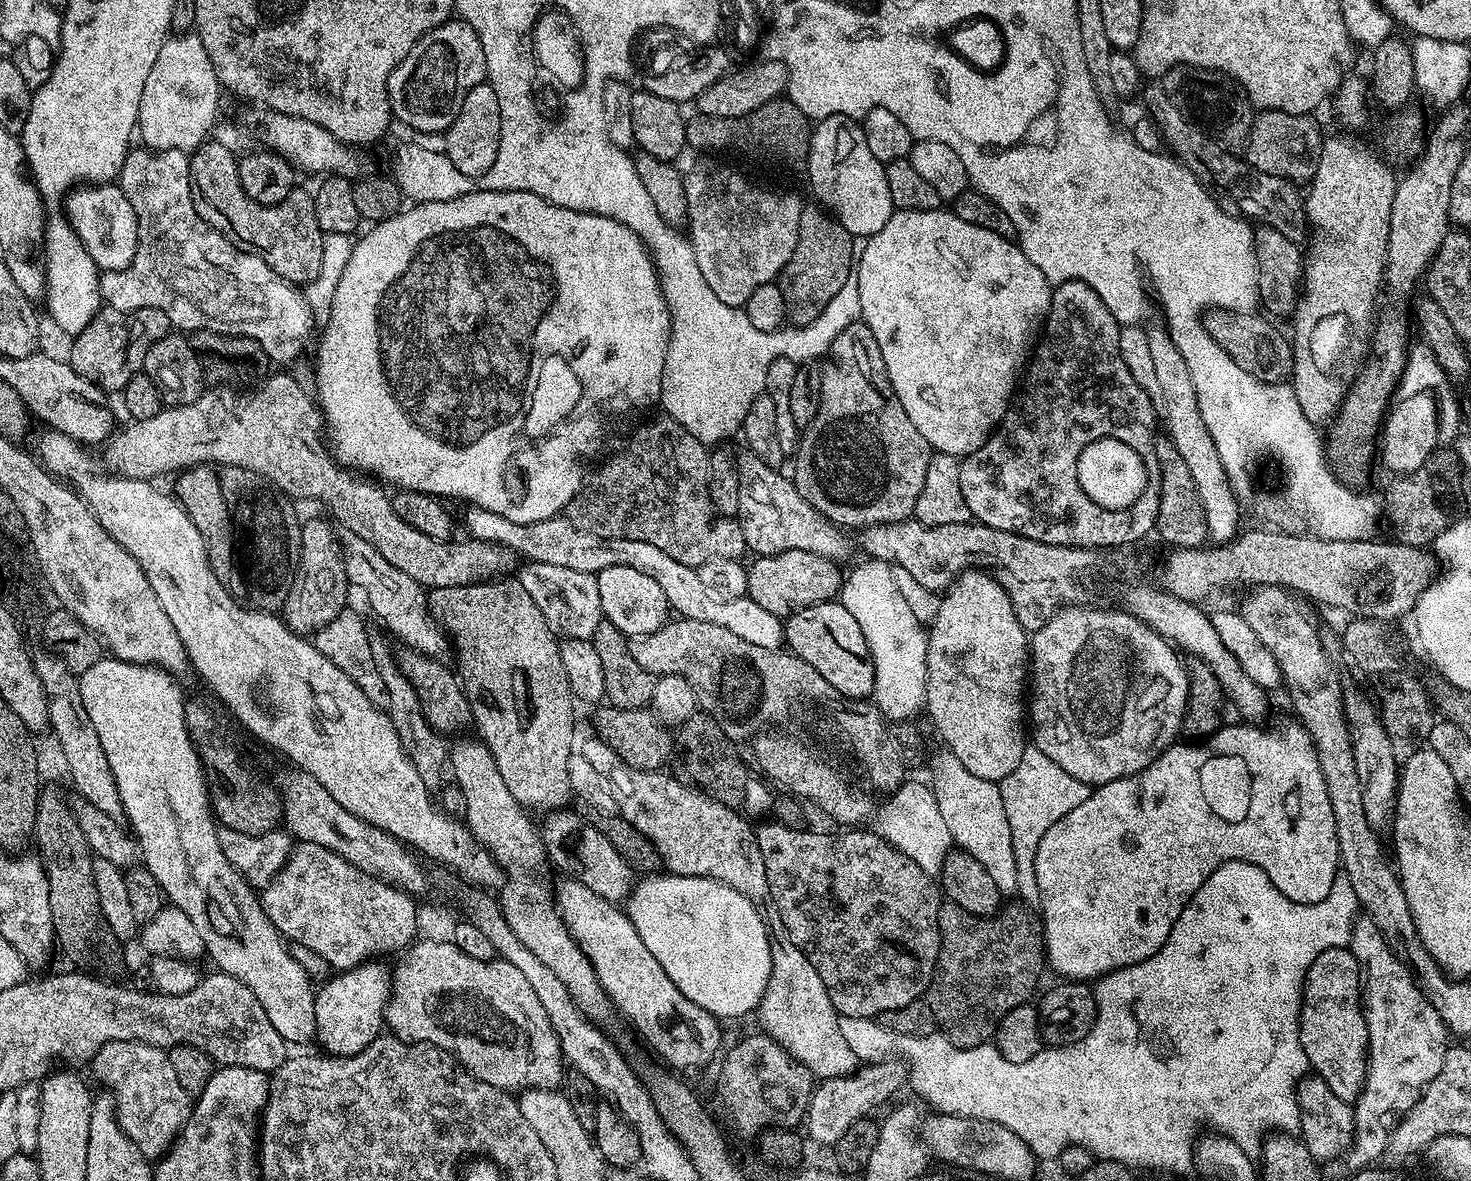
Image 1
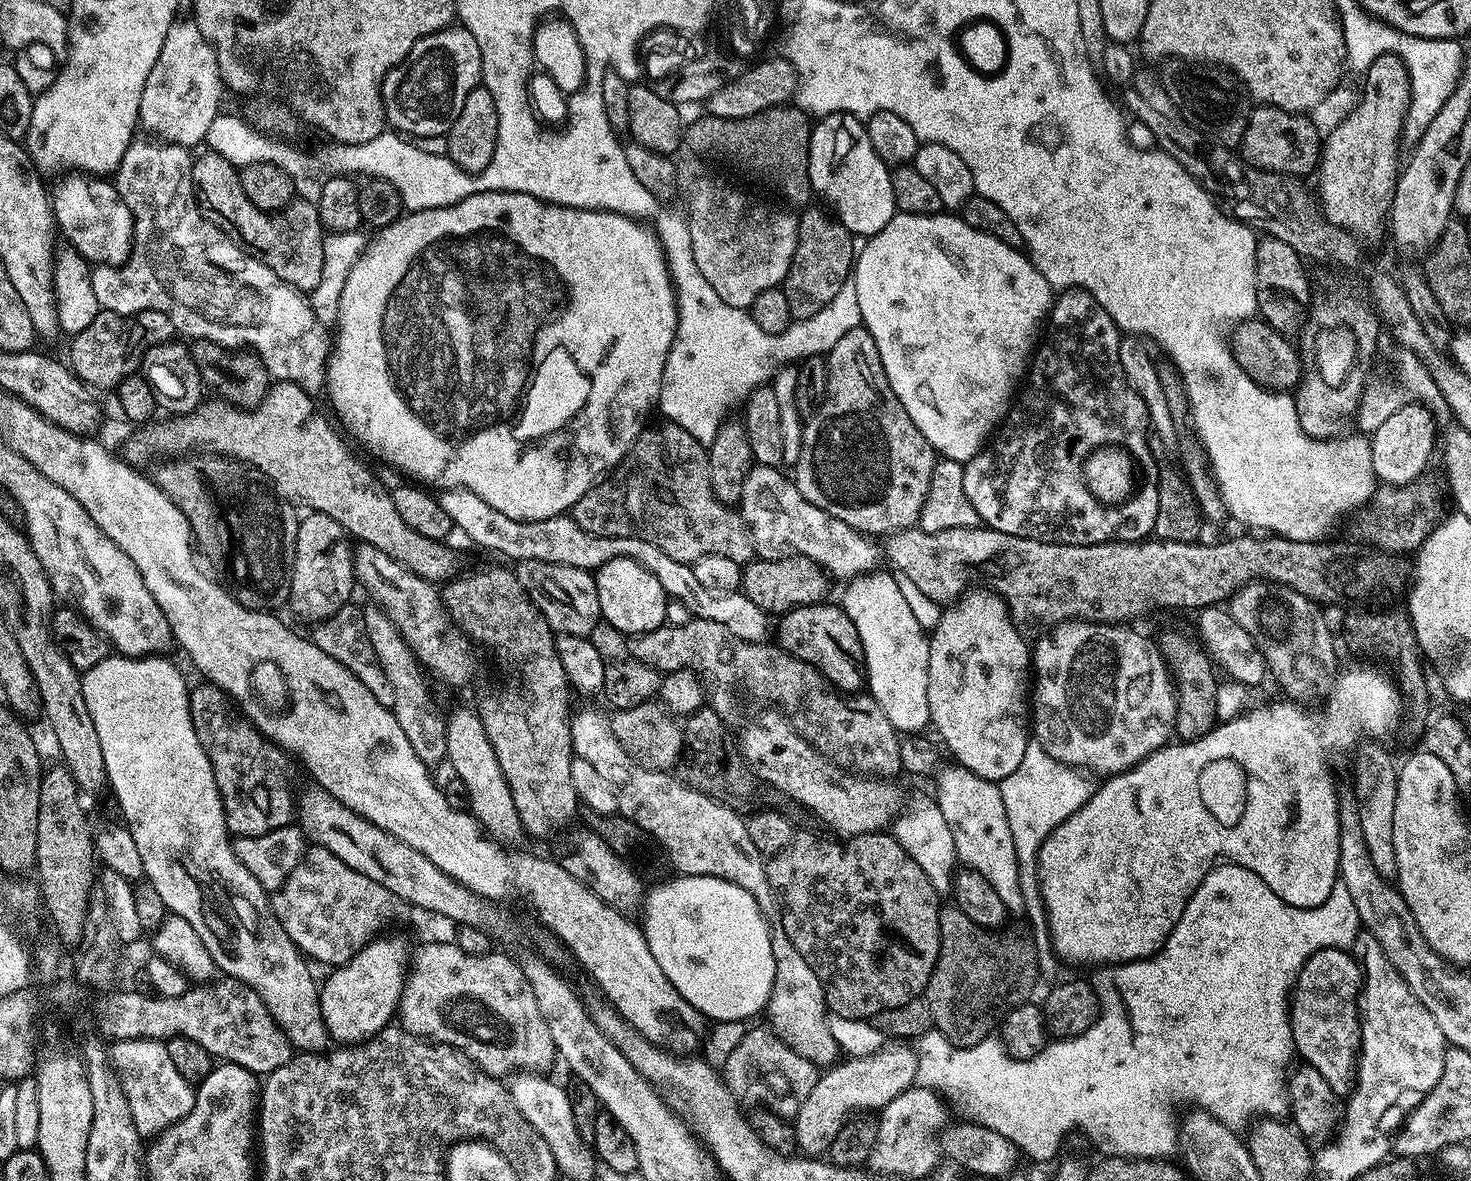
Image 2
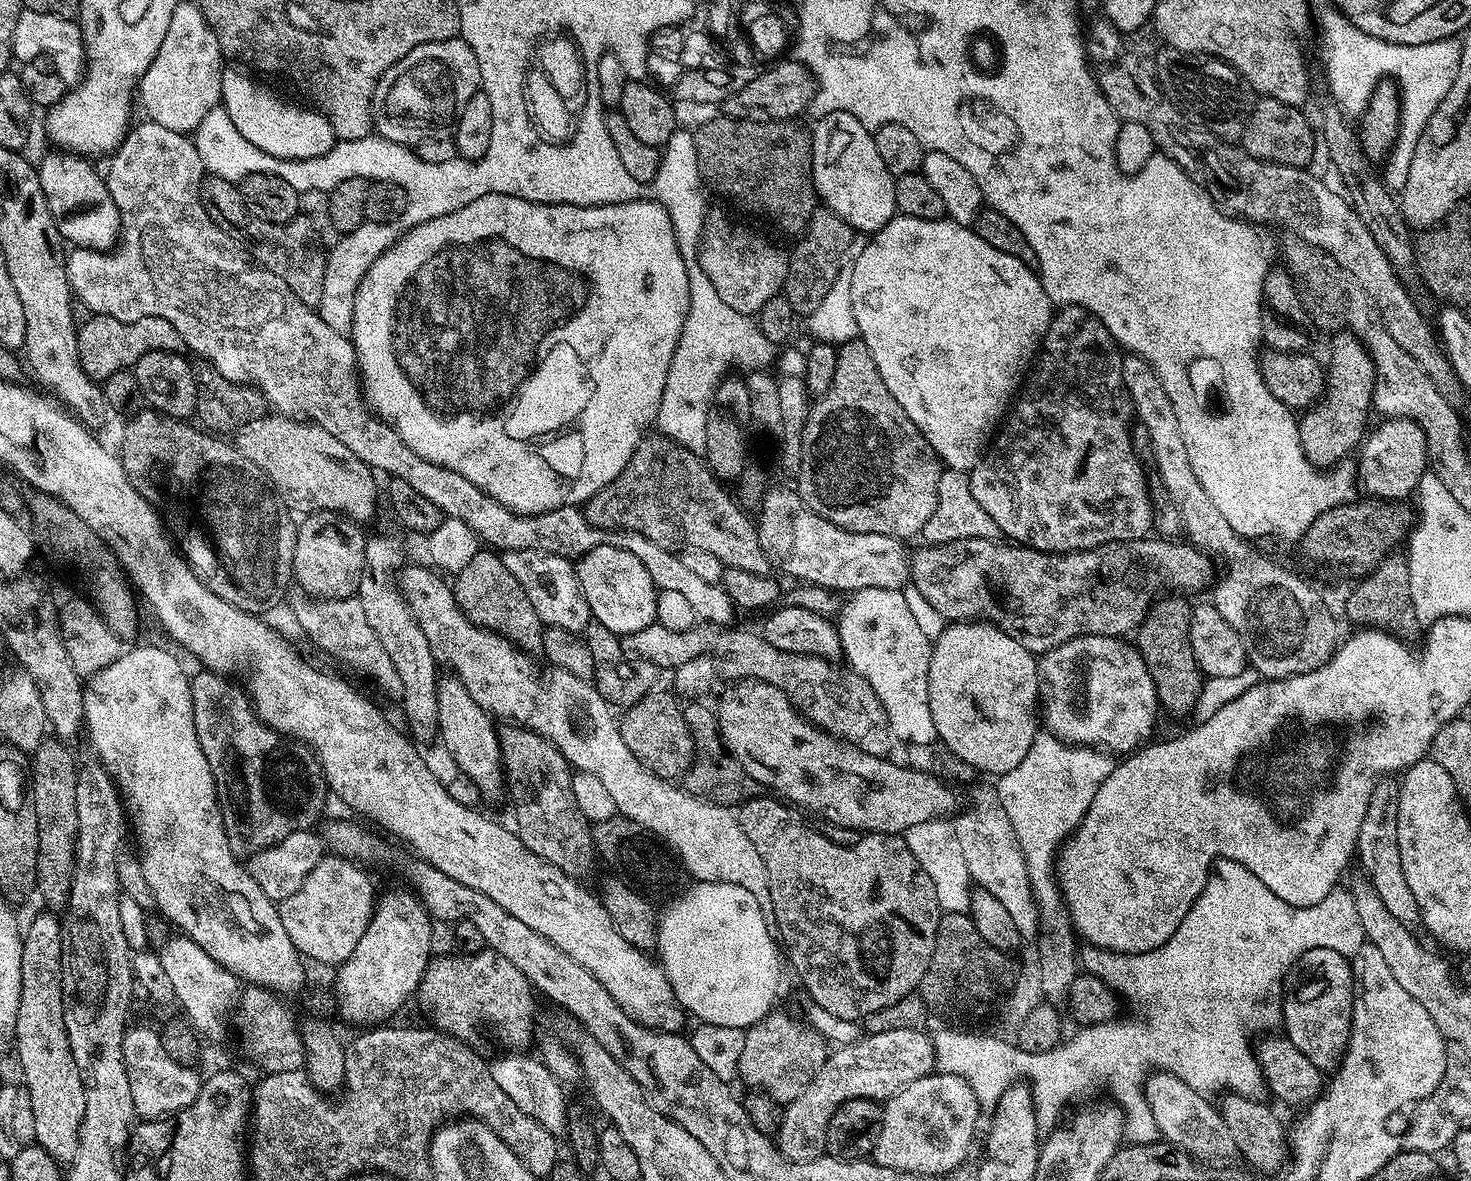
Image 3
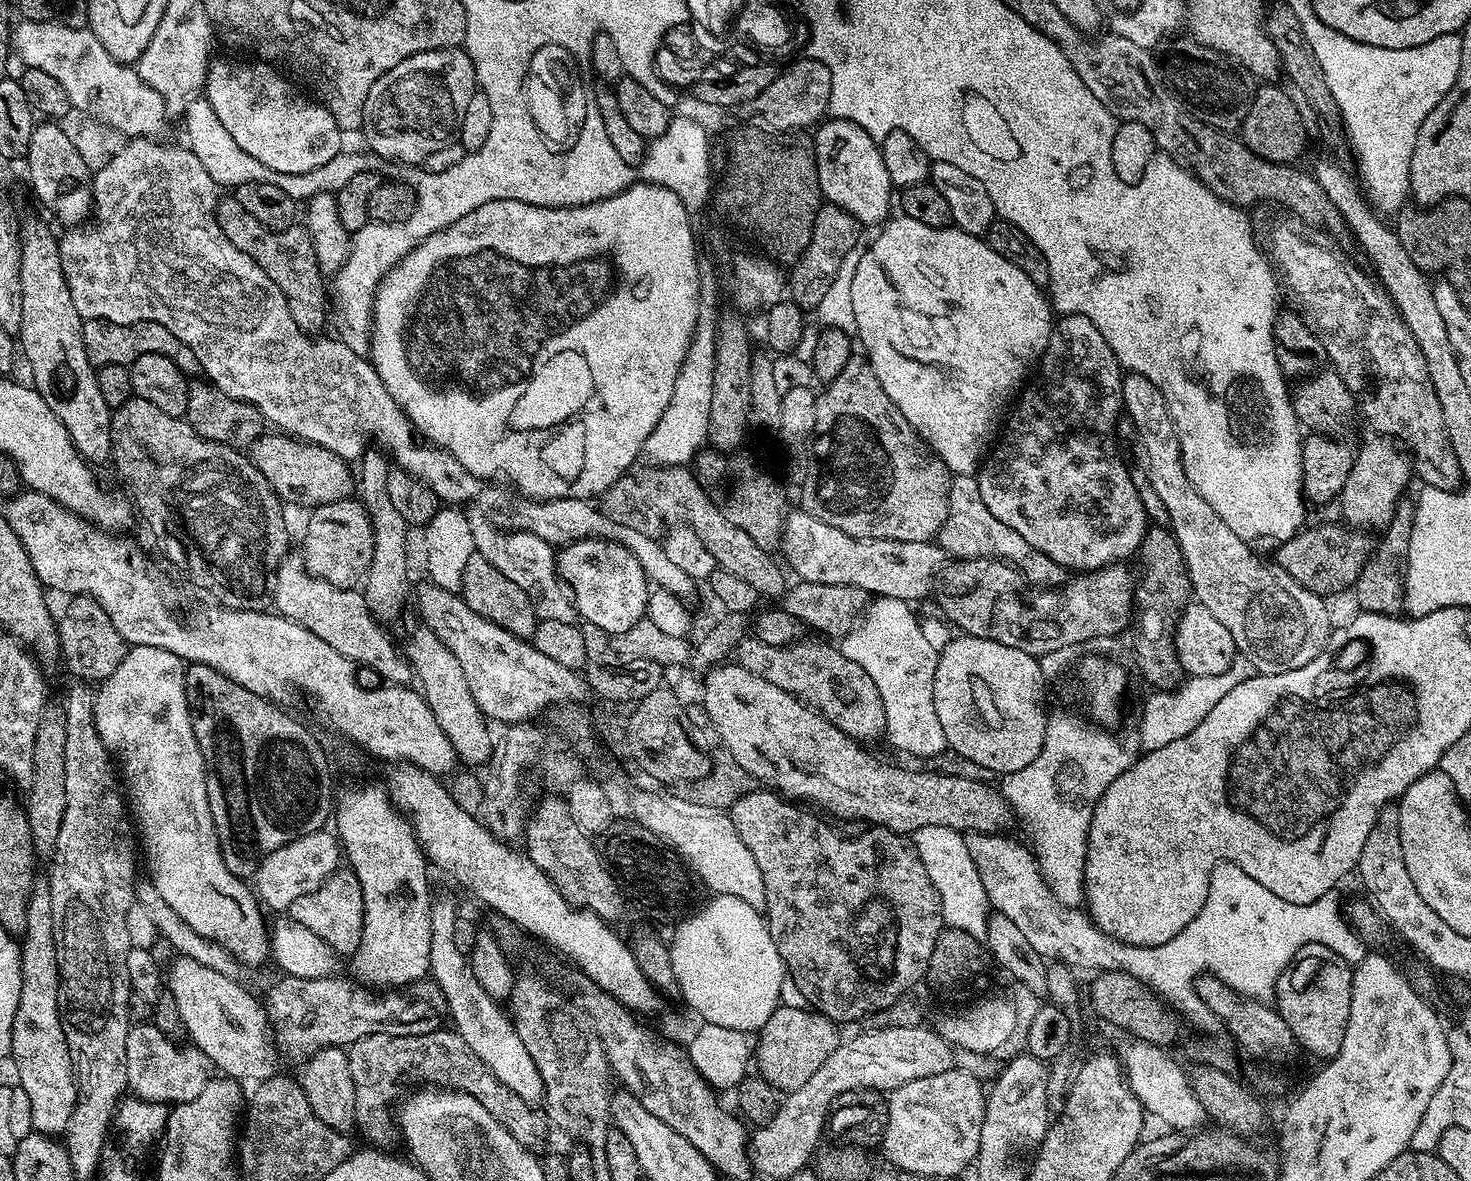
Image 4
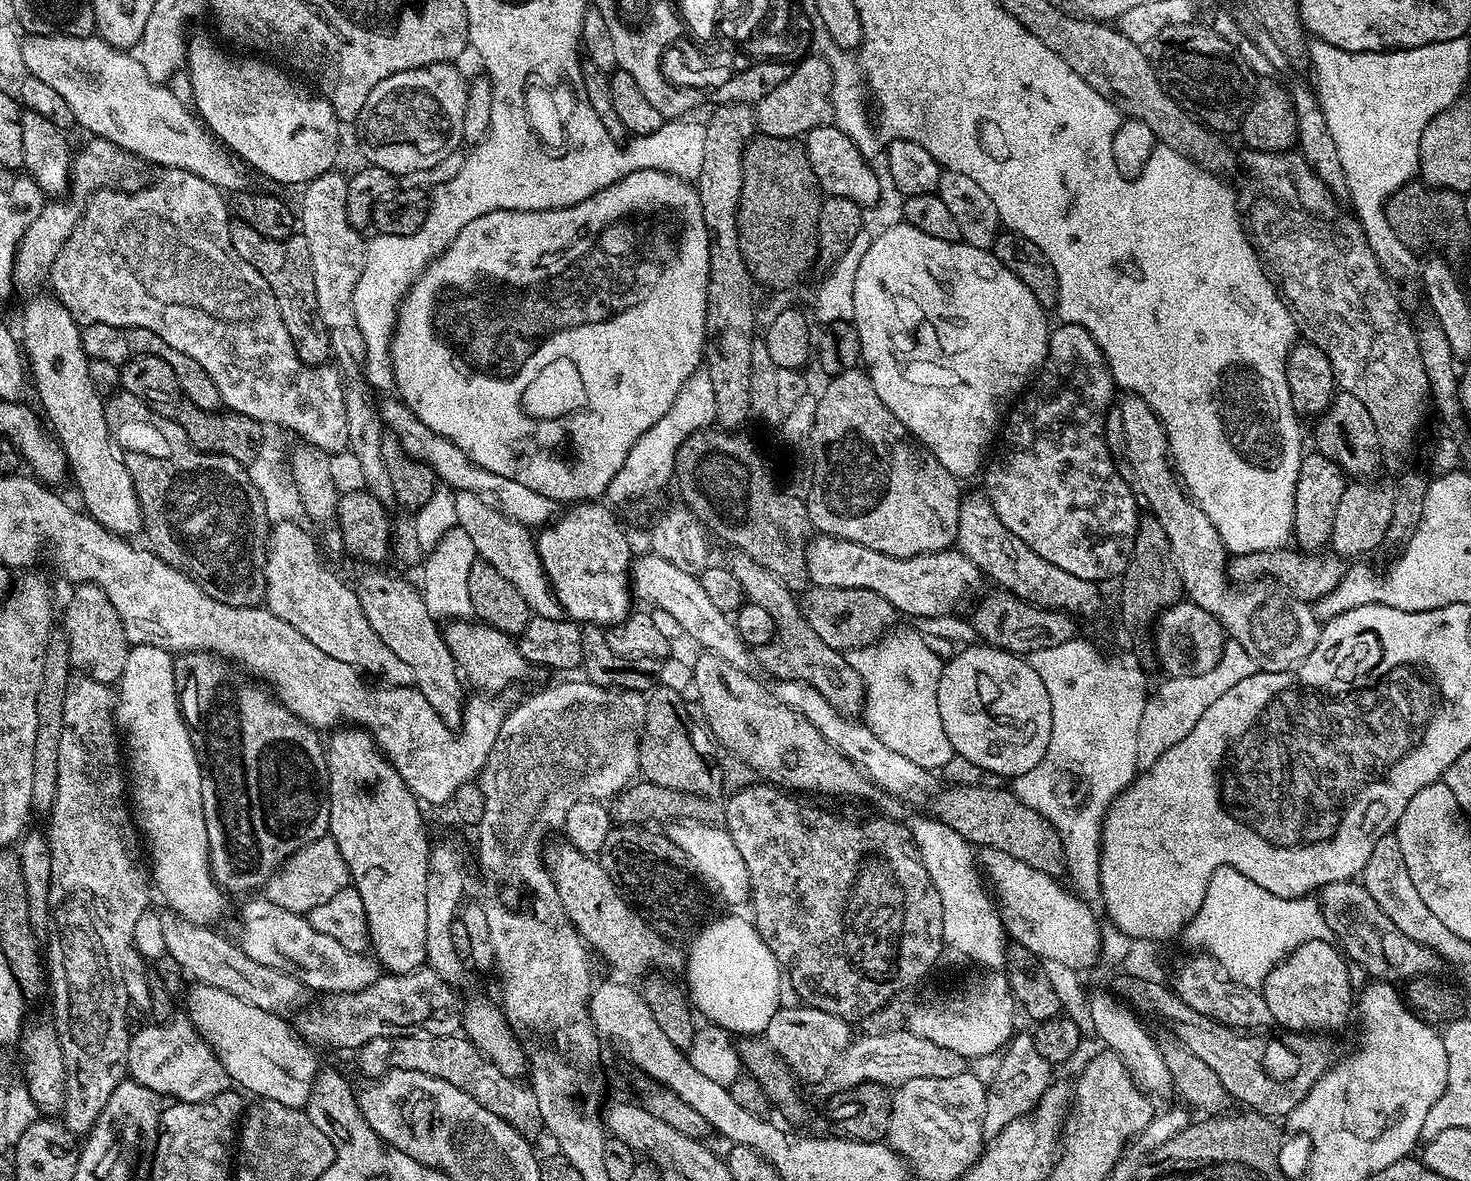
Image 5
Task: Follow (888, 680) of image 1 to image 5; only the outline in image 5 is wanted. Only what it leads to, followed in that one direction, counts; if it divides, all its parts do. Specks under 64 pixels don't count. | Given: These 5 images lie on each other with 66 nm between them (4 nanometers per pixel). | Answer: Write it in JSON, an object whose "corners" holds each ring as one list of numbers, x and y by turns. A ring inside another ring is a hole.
{"corners":[[913,627,899,628,889,631,875,644,847,653,850,666,864,679,862,720,895,753,910,758,917,766,939,770,954,755,938,715,938,682,945,661,940,660,936,648,926,646,924,637]]}

